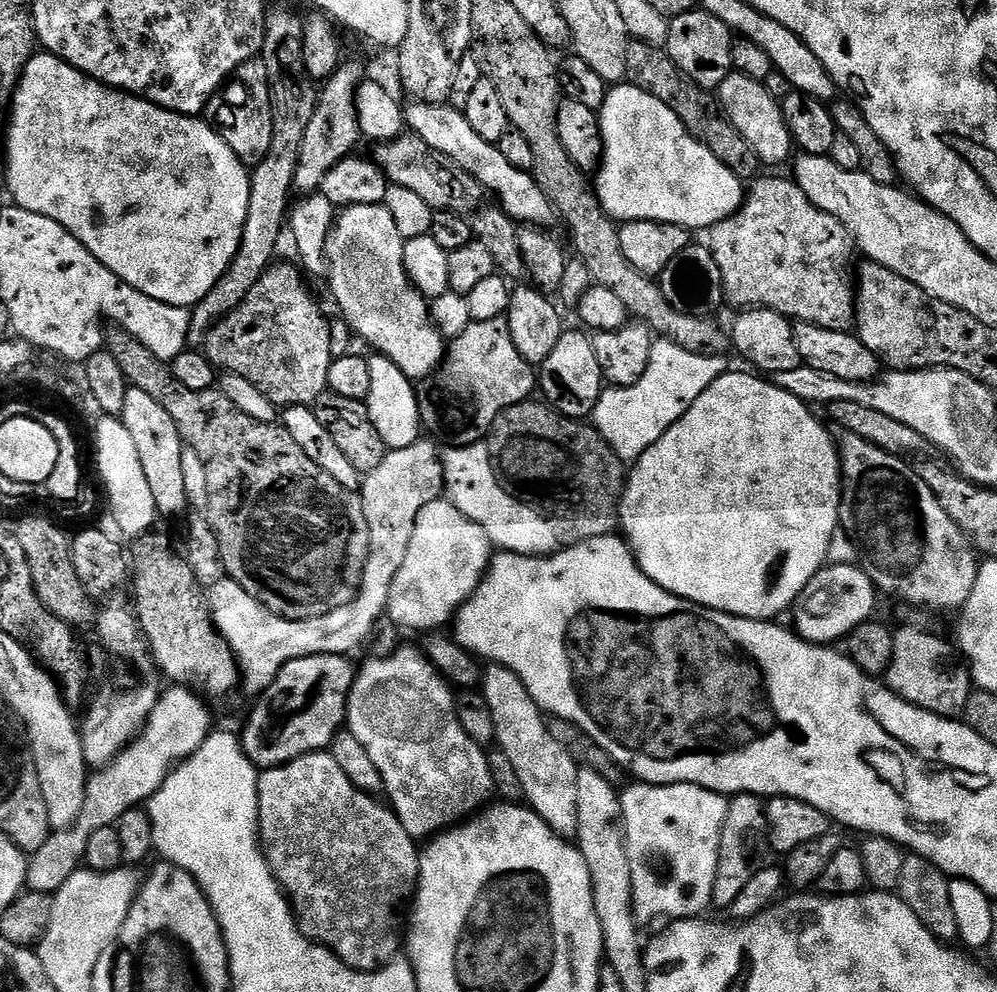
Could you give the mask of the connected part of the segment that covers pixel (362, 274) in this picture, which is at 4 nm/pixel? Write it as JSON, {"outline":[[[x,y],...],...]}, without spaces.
{"outline":[[[375,204],[374,206],[350,206],[349,208],[343,209],[343,211],[335,217],[332,231],[328,234],[324,255],[326,257],[326,281],[328,280],[328,288],[332,291],[332,296],[336,299],[336,304],[340,307],[340,312],[344,315],[345,322],[348,323],[366,343],[373,344],[373,346],[376,347],[373,349],[375,349],[379,355],[385,356],[390,362],[394,362],[394,366],[398,366],[398,370],[402,370],[402,374],[406,374],[409,380],[419,382],[423,380],[425,376],[432,375],[432,373],[444,363],[446,341],[444,335],[442,335],[436,329],[436,325],[432,323],[429,301],[412,285],[410,278],[406,274],[406,266],[404,265],[404,239],[402,238],[402,234],[398,234],[398,225],[395,224],[394,217],[390,215],[390,210],[384,207],[383,204]]]}

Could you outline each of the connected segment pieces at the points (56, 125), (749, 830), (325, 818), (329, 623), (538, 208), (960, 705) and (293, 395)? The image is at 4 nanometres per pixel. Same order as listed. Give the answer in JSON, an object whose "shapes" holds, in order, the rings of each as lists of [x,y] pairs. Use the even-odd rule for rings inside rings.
{"shapes":[[[[37,51],[25,66],[24,73],[16,84],[12,96],[12,121],[8,124],[8,188],[12,191],[15,207],[25,208],[34,214],[42,214],[46,218],[54,218],[98,262],[102,262],[118,278],[122,278],[130,286],[142,290],[144,296],[154,298],[158,302],[173,304],[179,308],[191,309],[206,294],[210,294],[210,286],[222,278],[222,274],[230,266],[234,254],[240,245],[242,230],[246,222],[246,206],[250,206],[250,172],[244,163],[226,146],[226,142],[212,129],[207,119],[195,116],[183,116],[122,92],[118,88],[110,88],[107,84],[79,72],[65,60],[60,60],[50,52]]],[[[742,792],[739,796],[731,797],[728,801],[728,809],[726,810],[726,822],[722,826],[722,834],[720,835],[720,853],[718,854],[718,870],[714,874],[714,894],[712,895],[711,907],[724,908],[724,910],[731,909],[734,898],[738,898],[738,894],[750,883],[750,878],[754,878],[754,874],[765,863],[764,860],[764,848],[766,852],[766,841],[768,838],[768,809],[765,801],[759,796],[753,796],[751,792]]],[[[327,751],[312,752],[309,756],[303,756],[292,760],[289,764],[283,764],[277,768],[266,768],[259,773],[258,782],[258,818],[260,819],[260,846],[264,849],[264,860],[270,866],[274,878],[280,883],[280,891],[288,898],[296,913],[296,925],[302,930],[307,940],[313,940],[315,944],[322,945],[335,952],[346,966],[350,966],[359,972],[376,972],[397,959],[402,948],[402,937],[406,932],[406,909],[410,901],[415,897],[416,886],[420,882],[420,852],[416,848],[417,841],[402,826],[402,822],[396,817],[391,807],[385,806],[379,799],[368,795],[367,792],[358,790],[346,774],[338,767],[338,762]]],[[[421,438],[415,440],[410,446],[405,448],[393,448],[385,451],[384,460],[378,466],[378,470],[367,473],[363,477],[362,487],[359,489],[358,495],[362,506],[364,507],[364,513],[366,514],[366,526],[370,526],[370,550],[372,551],[368,556],[366,562],[366,570],[362,574],[362,582],[360,583],[360,590],[356,596],[346,606],[342,606],[338,610],[334,610],[330,614],[326,614],[322,618],[310,618],[309,620],[287,620],[282,618],[278,614],[274,614],[270,610],[266,610],[266,606],[262,606],[254,598],[250,598],[250,594],[246,594],[246,590],[242,590],[242,586],[238,586],[238,582],[227,578],[221,578],[213,588],[207,589],[206,595],[208,598],[208,608],[212,611],[212,620],[216,623],[216,630],[220,633],[220,636],[230,646],[230,650],[236,655],[236,662],[240,665],[240,674],[242,677],[242,688],[245,688],[248,692],[253,694],[259,694],[265,692],[266,689],[274,682],[274,678],[282,670],[282,666],[286,666],[286,662],[291,660],[297,660],[303,656],[342,656],[345,654],[352,654],[352,651],[367,638],[372,632],[372,627],[381,623],[382,617],[388,610],[388,599],[390,598],[390,586],[394,586],[394,574],[398,574],[398,570],[402,570],[402,562],[406,559],[406,549],[410,546],[410,537],[414,535],[414,522],[418,522],[418,514],[422,514],[422,506],[430,506],[430,502],[441,499],[444,492],[444,461],[442,459],[442,452],[439,447],[431,439]]],[[[412,102],[403,109],[407,127],[426,146],[438,150],[438,154],[446,154],[466,174],[470,174],[484,187],[485,193],[497,196],[499,207],[520,226],[548,226],[554,220],[552,204],[536,185],[531,172],[523,172],[520,168],[510,166],[510,161],[502,155],[499,146],[486,142],[480,137],[470,122],[466,122],[463,111],[442,104],[421,104]],[[412,127],[412,128],[411,128]]],[[[897,627],[894,632],[894,658],[890,658],[886,687],[915,708],[932,712],[935,716],[959,717],[972,697],[974,685],[967,663],[953,645],[952,648],[942,637],[924,628]]],[[[273,263],[266,269],[262,278],[254,282],[254,290],[246,294],[242,306],[238,306],[226,318],[222,318],[209,330],[205,338],[202,351],[208,360],[221,373],[239,374],[249,382],[254,382],[270,402],[274,402],[281,409],[315,405],[316,399],[328,391],[328,376],[324,373],[324,356],[334,356],[332,346],[332,328],[324,317],[324,312],[304,293],[300,285],[302,272],[295,263]]]]}

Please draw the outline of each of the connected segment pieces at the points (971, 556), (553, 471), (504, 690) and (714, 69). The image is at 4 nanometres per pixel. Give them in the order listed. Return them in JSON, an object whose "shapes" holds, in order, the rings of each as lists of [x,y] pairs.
{"shapes":[[[[836,428],[834,439],[836,441],[836,450],[840,454],[840,482],[842,485],[840,490],[840,528],[844,529],[849,538],[853,540],[853,544],[859,552],[859,563],[866,575],[872,580],[872,583],[883,595],[885,592],[888,596],[897,596],[898,599],[905,600],[908,604],[925,604],[932,612],[953,611],[952,613],[955,613],[963,608],[966,598],[970,598],[970,590],[974,590],[976,576],[980,573],[978,553],[972,547],[967,536],[964,535],[964,531],[950,518],[950,514],[946,514],[946,510],[942,510],[942,506],[930,490],[930,486],[926,486],[926,482],[922,482],[919,471],[915,467],[911,468],[908,465],[911,463],[907,459],[890,455],[886,450],[866,442],[866,438],[858,438],[858,434],[850,434],[846,430]]],[[[532,403],[505,408],[486,437],[492,465],[504,488],[542,513],[569,541],[613,535],[620,528],[625,461],[614,454],[591,423],[561,416],[547,403]]],[[[489,663],[482,672],[482,695],[484,705],[492,715],[492,725],[496,731],[495,743],[499,751],[510,758],[514,765],[514,774],[522,782],[524,800],[527,807],[550,826],[558,836],[575,837],[578,830],[578,774],[580,768],[554,742],[548,732],[548,720],[545,713],[532,701],[526,686],[509,668],[501,664]]],[[[693,10],[669,19],[666,51],[683,76],[687,76],[700,88],[716,90],[732,72],[730,46],[733,39],[732,31],[722,22],[718,22],[714,14]]]]}

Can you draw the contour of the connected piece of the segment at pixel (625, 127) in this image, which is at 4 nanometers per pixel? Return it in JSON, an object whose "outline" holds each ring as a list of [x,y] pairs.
{"outline":[[[621,82],[607,89],[598,115],[604,139],[604,159],[595,173],[594,187],[605,214],[613,220],[656,220],[660,224],[680,224],[689,230],[707,230],[735,214],[744,203],[746,188],[740,177],[718,162],[718,158],[714,158],[706,146],[702,146],[689,134],[678,114],[674,114],[666,102],[658,102],[658,98],[646,90]]]}

